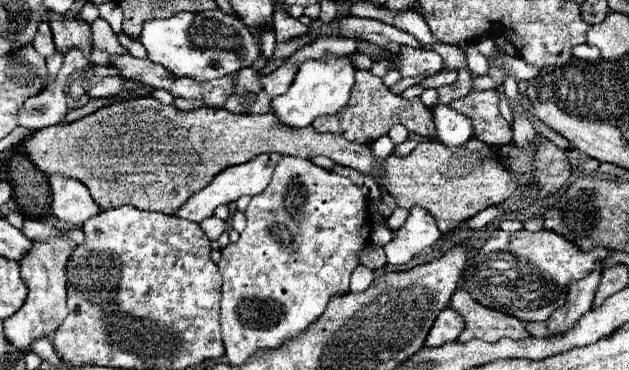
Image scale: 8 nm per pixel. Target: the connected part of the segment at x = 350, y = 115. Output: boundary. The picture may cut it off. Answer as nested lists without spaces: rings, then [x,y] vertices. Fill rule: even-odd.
[[[356,71],[356,83],[354,83],[348,105],[330,117],[318,117],[318,121],[314,121],[312,127],[316,131],[324,131],[324,133],[338,133],[344,139],[354,141],[354,143],[374,143],[378,137],[386,135],[390,131],[390,127],[396,123],[404,125],[410,133],[436,137],[432,111],[418,97],[408,101],[400,95],[390,93],[388,87],[382,83],[382,79],[372,75],[370,71]]]

